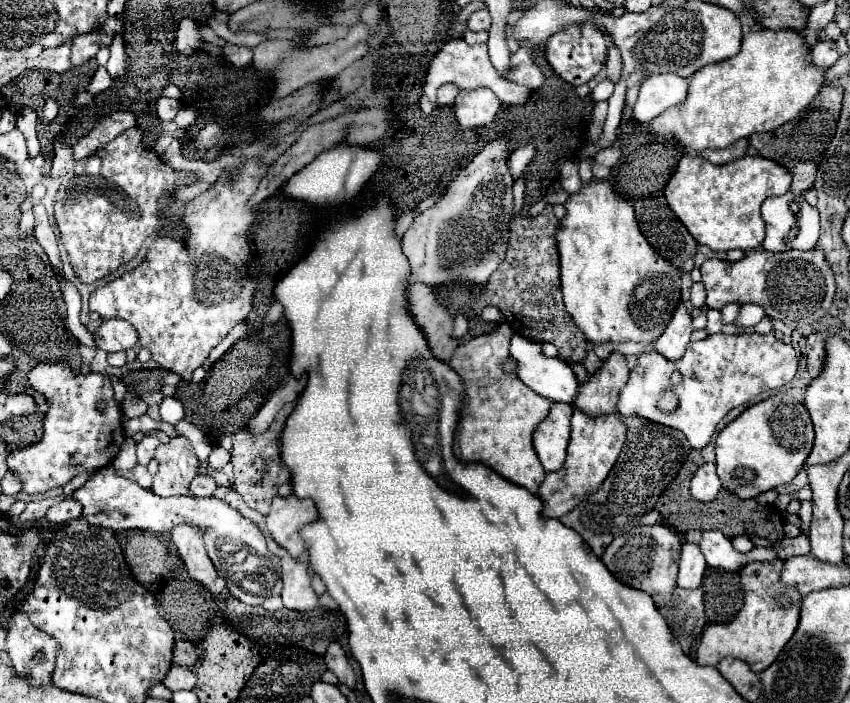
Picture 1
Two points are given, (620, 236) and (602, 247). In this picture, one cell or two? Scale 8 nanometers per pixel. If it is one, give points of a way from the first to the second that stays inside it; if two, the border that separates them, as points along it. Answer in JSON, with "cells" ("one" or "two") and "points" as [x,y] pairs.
{"cells":"one","points":[[609,238]]}

